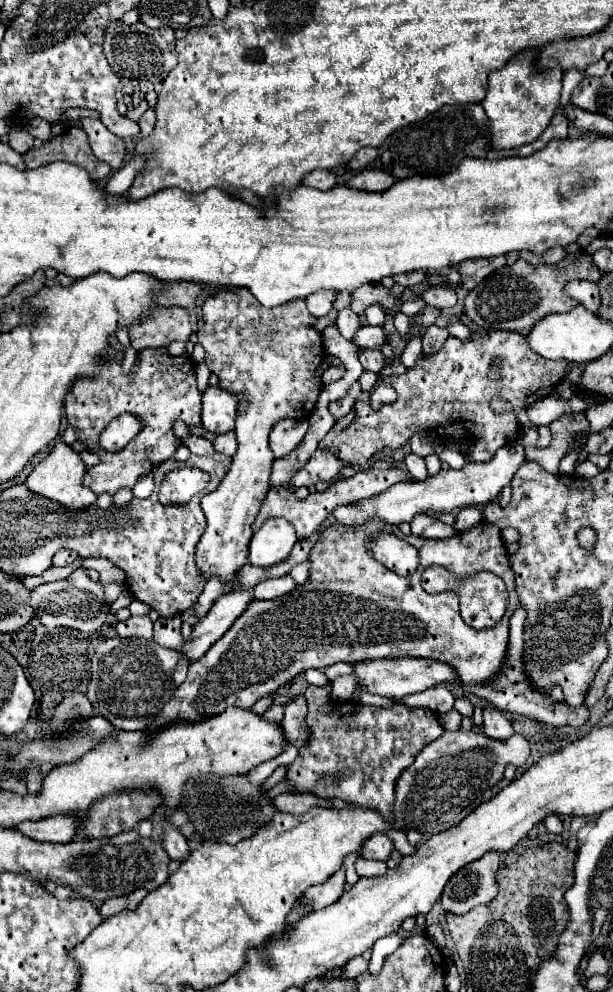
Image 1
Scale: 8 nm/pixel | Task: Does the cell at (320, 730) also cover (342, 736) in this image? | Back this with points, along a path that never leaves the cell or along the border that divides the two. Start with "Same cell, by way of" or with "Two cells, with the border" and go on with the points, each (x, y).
Same cell, by way of (330, 732)

